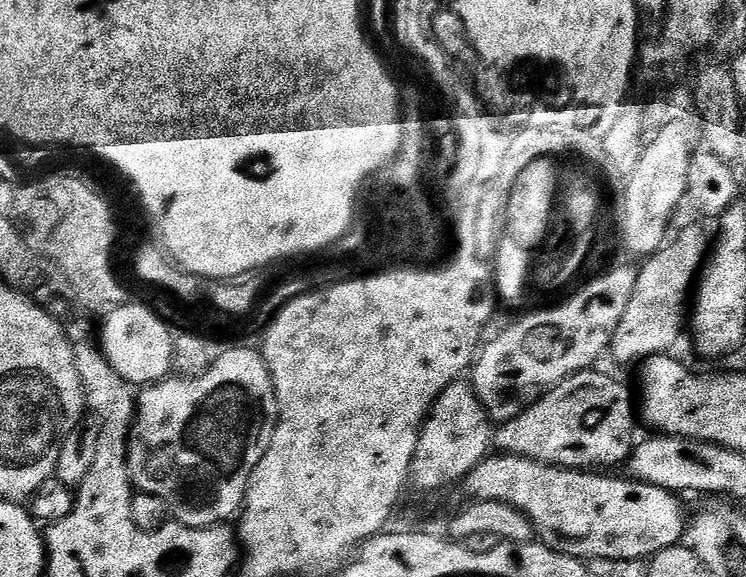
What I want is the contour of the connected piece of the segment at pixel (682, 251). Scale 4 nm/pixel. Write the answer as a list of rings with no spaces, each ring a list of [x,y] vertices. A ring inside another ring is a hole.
[[[690,224],[643,263],[643,268],[641,266],[637,271],[630,303],[612,339],[611,356],[622,364],[636,364],[674,350],[672,348],[682,332],[684,300],[707,257],[709,246],[703,228],[698,224]]]

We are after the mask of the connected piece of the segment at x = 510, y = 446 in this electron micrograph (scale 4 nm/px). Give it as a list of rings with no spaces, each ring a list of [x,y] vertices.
[[[585,370],[567,376],[554,388],[549,388],[535,400],[518,418],[499,425],[494,432],[494,444],[501,453],[510,456],[521,456],[526,460],[536,460],[558,468],[577,470],[612,470],[615,464],[623,465],[632,455],[634,439],[632,431],[638,425],[634,415],[634,396],[628,393],[624,384],[619,384],[612,376],[597,370]]]

